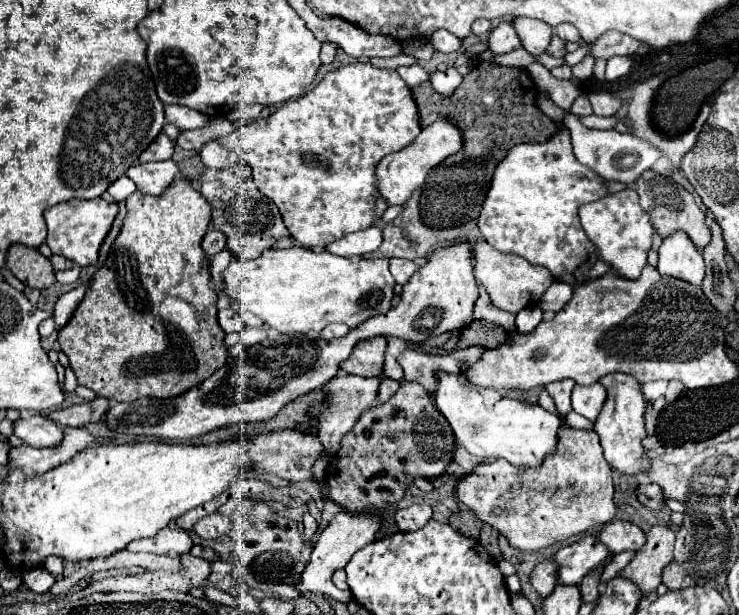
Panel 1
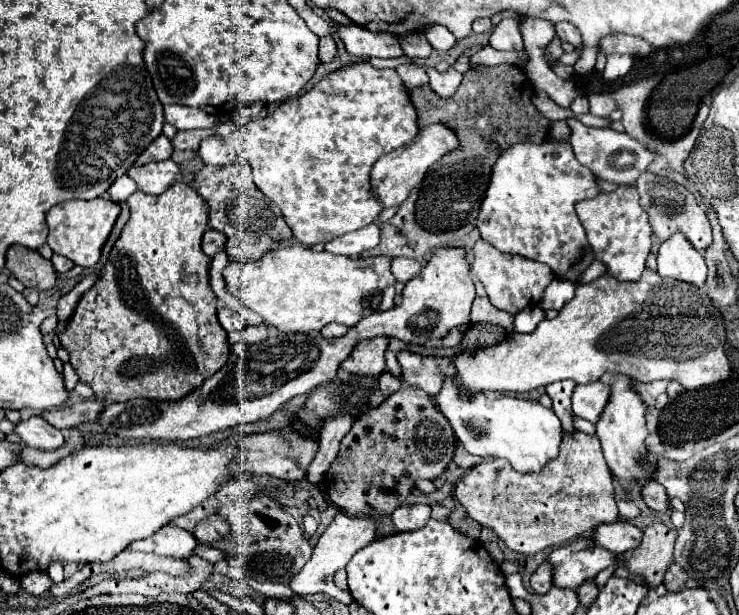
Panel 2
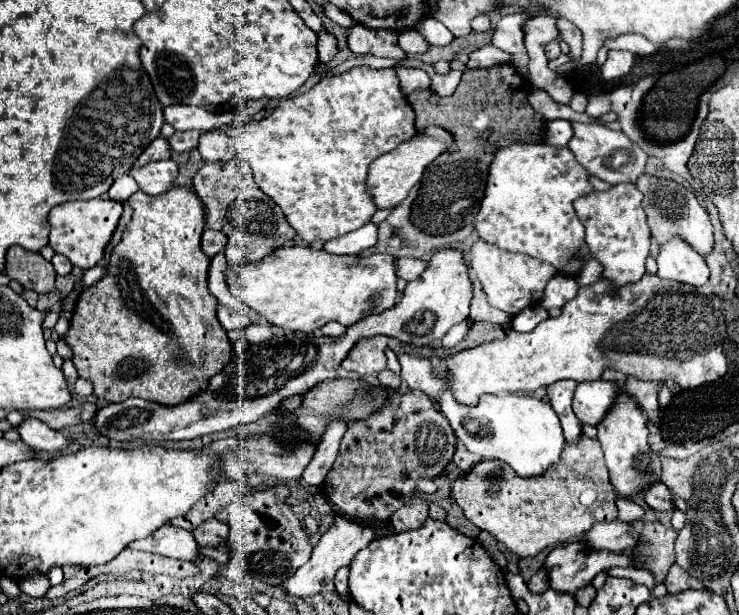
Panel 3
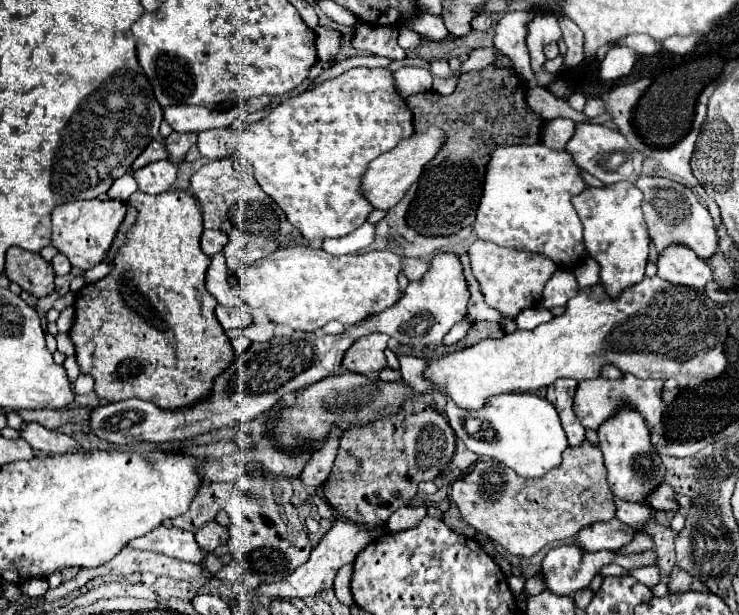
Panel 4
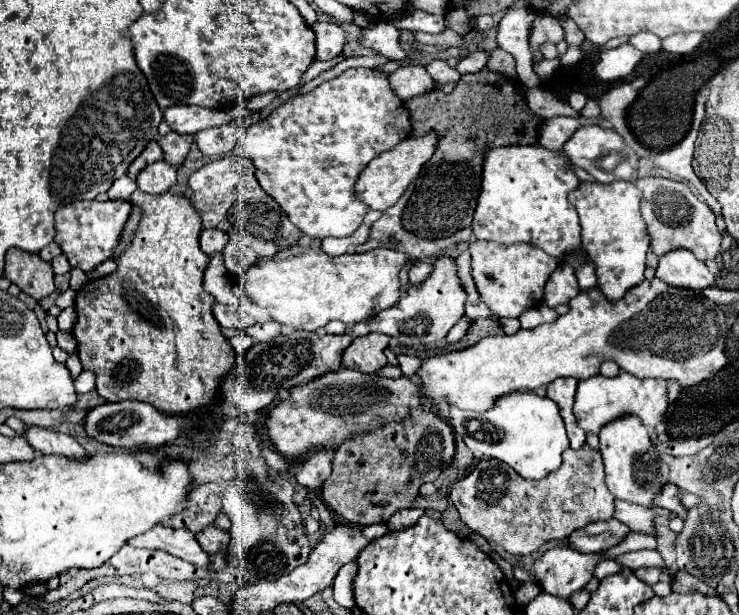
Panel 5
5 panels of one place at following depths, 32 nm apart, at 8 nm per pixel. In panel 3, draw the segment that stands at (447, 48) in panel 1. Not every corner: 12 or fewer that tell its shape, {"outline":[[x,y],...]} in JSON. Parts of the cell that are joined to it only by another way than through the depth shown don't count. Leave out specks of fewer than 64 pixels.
{"outline":[[422,20],[416,26],[432,46],[444,48],[454,40],[438,20]]}

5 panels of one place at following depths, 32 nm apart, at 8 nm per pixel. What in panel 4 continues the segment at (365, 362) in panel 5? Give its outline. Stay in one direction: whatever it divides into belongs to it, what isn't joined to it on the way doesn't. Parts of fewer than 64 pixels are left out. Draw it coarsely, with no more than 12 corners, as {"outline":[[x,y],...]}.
{"outline":[[388,336],[356,340],[342,366],[356,374],[386,368]]}

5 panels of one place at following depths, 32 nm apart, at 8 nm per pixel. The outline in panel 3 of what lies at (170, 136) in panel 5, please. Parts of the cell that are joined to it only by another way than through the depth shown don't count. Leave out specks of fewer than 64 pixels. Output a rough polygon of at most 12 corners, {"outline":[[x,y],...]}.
{"outline":[[176,132],[168,142],[172,152],[198,146],[202,132]]}

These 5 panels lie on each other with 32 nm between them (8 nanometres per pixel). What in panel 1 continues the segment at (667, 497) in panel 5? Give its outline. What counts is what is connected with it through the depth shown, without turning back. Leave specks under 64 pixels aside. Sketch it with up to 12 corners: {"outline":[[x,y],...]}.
{"outline":[[640,484],[636,498],[646,508],[664,506],[662,490],[656,484]]}

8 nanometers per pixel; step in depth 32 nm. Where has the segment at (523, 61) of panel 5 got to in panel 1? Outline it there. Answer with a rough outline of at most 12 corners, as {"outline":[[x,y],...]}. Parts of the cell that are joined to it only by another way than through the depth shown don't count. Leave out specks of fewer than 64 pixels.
{"outline":[[502,22],[490,32],[494,54],[520,48],[512,24]]}

